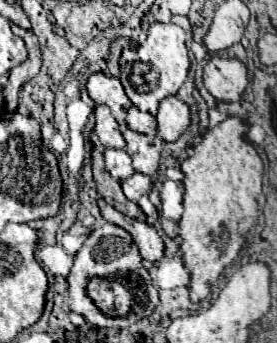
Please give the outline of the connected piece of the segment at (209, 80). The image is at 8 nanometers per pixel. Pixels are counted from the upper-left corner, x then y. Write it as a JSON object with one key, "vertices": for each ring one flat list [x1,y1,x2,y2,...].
{"vertices":[[213,56,203,70,203,84,215,100,237,102,247,86,247,68,239,60]]}

